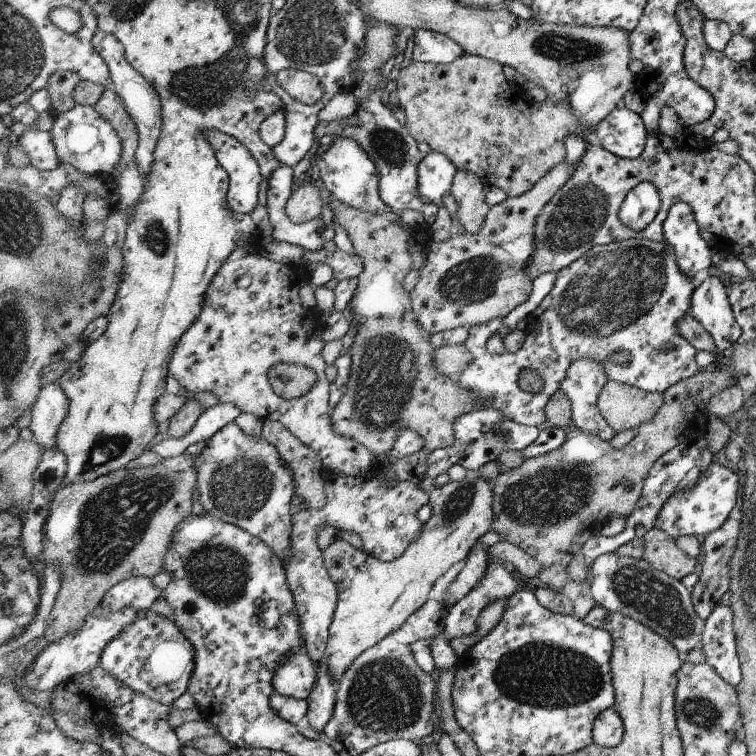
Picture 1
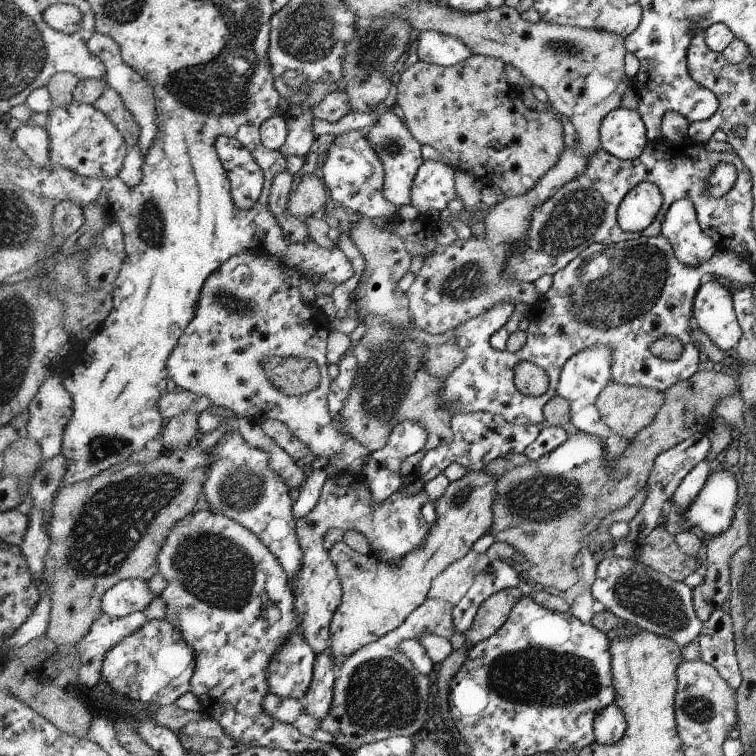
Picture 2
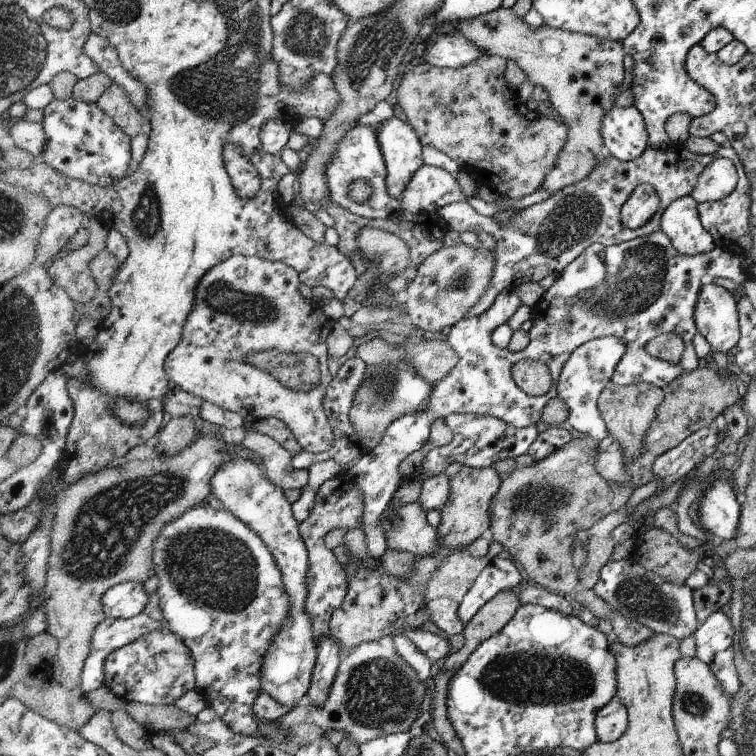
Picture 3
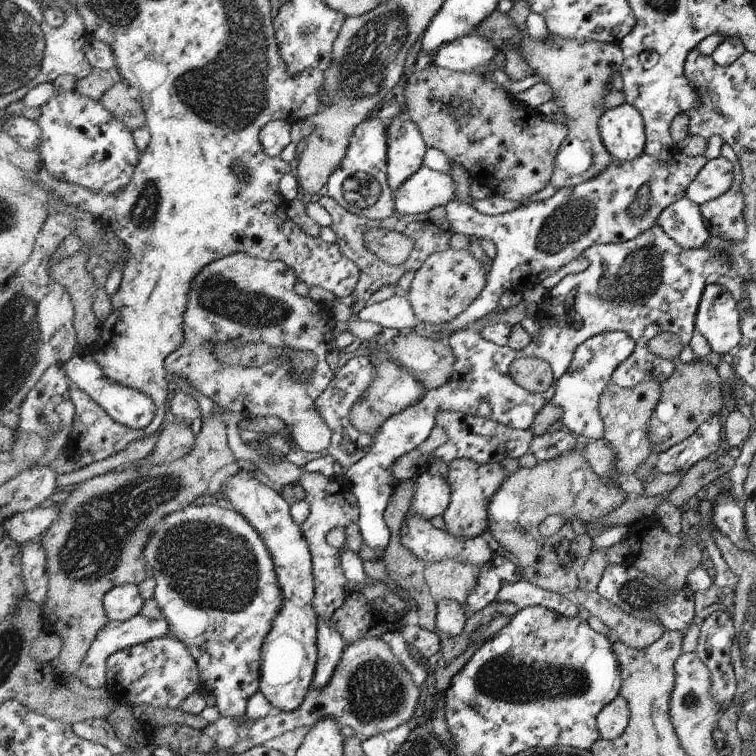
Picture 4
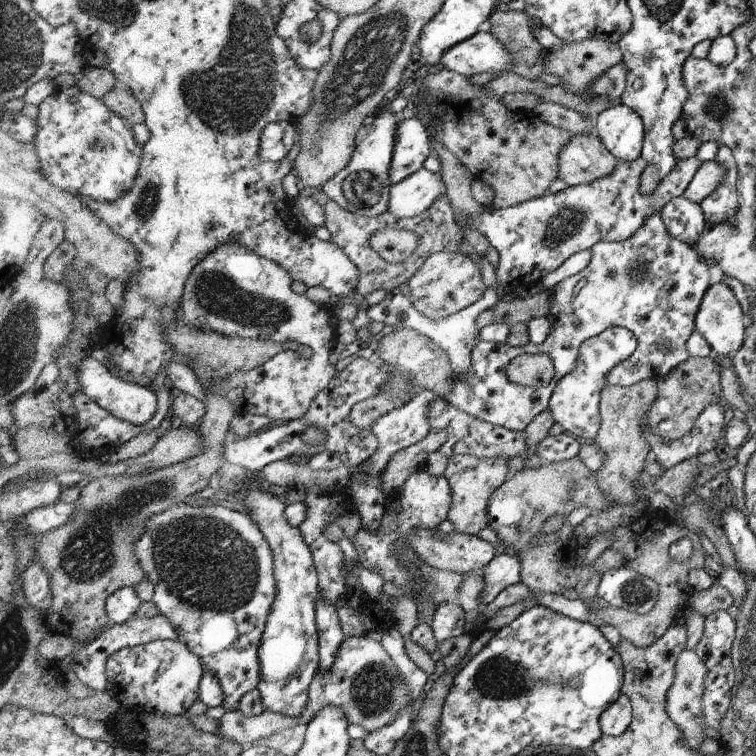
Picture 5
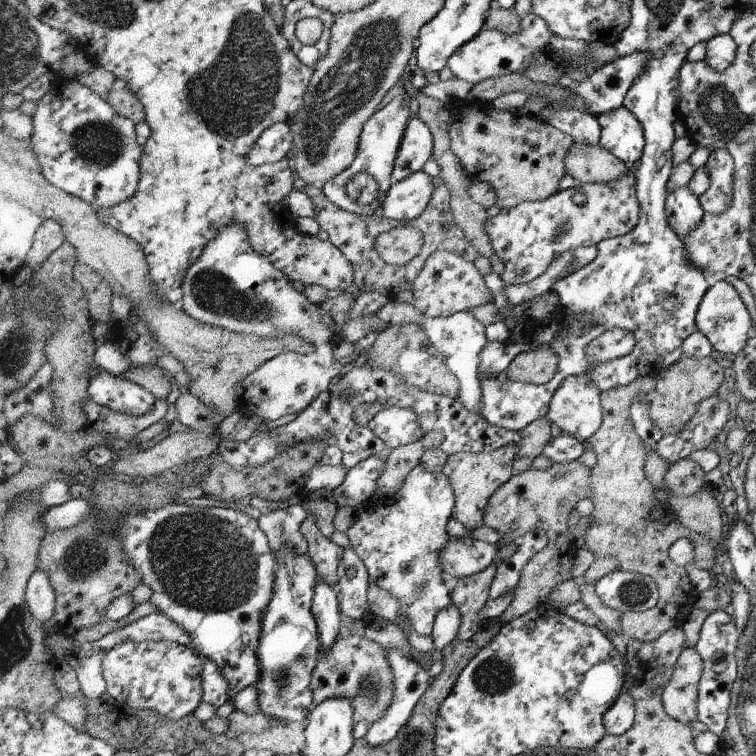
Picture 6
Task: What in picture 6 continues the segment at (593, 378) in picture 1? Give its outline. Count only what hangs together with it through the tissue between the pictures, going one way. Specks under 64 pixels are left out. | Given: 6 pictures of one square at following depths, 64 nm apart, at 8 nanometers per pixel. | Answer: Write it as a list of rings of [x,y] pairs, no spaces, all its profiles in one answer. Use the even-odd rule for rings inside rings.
[[[618,327],[605,330],[587,346],[587,358],[592,367],[604,365],[629,355],[635,349],[636,342],[635,336],[630,331]],[[591,374],[566,377],[551,398],[550,409],[546,416],[560,430],[568,432],[576,440],[588,443],[589,438],[599,429],[603,422],[602,392],[591,379]]]

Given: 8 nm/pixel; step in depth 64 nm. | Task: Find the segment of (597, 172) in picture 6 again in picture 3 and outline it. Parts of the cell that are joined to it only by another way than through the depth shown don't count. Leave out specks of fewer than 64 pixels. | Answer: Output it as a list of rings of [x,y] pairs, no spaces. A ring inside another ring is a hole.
[[[499,7],[491,13],[480,15],[476,18],[466,19],[455,26],[456,33],[461,33],[470,42],[473,42],[480,51],[486,55],[498,55],[508,61],[517,62],[517,65],[526,73],[532,84],[544,87],[549,94],[549,101],[554,109],[559,112],[560,118],[566,120],[570,127],[568,142],[559,154],[555,168],[547,174],[540,189],[558,193],[565,186],[581,181],[599,163],[601,155],[607,155],[603,143],[602,122],[603,118],[614,106],[614,98],[622,92],[624,80],[624,46],[616,39],[605,39],[594,35],[582,34],[574,31],[557,29],[544,23],[532,29],[522,21],[512,9]]]

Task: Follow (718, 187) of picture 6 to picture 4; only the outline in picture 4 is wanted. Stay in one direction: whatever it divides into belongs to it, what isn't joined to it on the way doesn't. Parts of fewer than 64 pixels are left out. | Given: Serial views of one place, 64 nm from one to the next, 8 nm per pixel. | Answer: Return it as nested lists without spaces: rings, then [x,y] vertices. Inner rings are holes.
[[[729,144],[722,145],[720,156],[727,158],[734,165],[735,179],[728,192],[700,204],[699,210],[702,222],[711,235],[722,237],[725,241],[740,242],[747,236],[742,166],[738,155]]]

